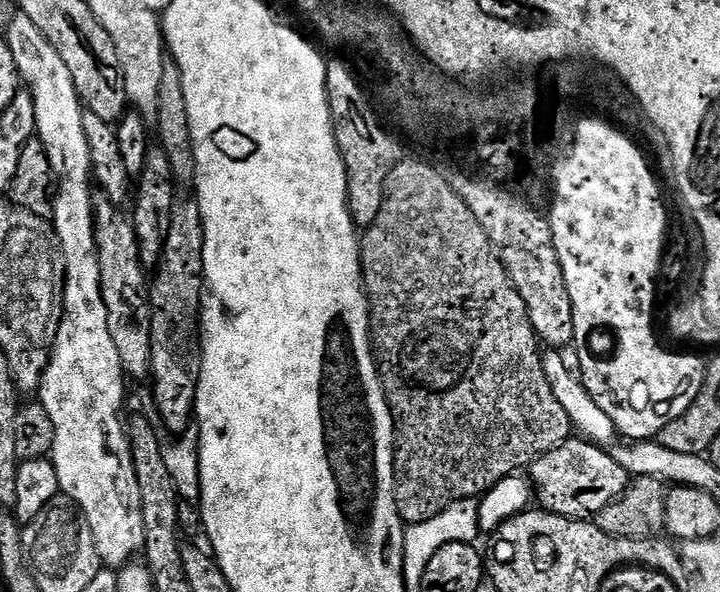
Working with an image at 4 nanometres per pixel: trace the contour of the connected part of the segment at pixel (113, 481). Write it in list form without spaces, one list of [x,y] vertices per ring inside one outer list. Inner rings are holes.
[[[16,14],[8,21],[6,39],[10,46],[10,54],[14,54],[14,62],[20,71],[20,79],[26,85],[27,91],[34,98],[34,118],[36,119],[36,136],[42,142],[46,150],[46,158],[50,158],[52,175],[54,177],[54,203],[50,223],[56,229],[56,237],[60,243],[60,249],[64,255],[64,295],[62,297],[62,311],[58,316],[56,324],[56,340],[52,344],[52,355],[48,357],[48,365],[44,371],[44,377],[40,380],[38,389],[39,403],[44,405],[46,414],[50,414],[50,422],[54,422],[54,446],[50,453],[50,459],[54,470],[58,474],[61,493],[71,503],[79,508],[84,516],[85,522],[90,526],[90,534],[94,534],[94,546],[98,550],[98,558],[101,565],[108,570],[119,570],[125,564],[135,561],[144,551],[144,527],[142,526],[142,498],[138,494],[138,474],[134,474],[134,462],[132,461],[132,441],[126,431],[126,420],[120,417],[120,411],[124,408],[124,380],[126,373],[122,366],[122,358],[118,358],[118,349],[114,346],[114,338],[110,338],[110,326],[106,322],[106,302],[102,302],[102,286],[100,285],[100,271],[98,270],[98,246],[94,234],[94,214],[92,213],[92,202],[94,199],[94,177],[92,174],[92,163],[90,162],[90,146],[86,146],[86,133],[82,130],[82,114],[85,109],[80,102],[80,95],[76,93],[74,78],[70,78],[70,70],[66,70],[66,62],[58,55],[58,50],[46,42],[42,30],[30,22],[23,14]]]

